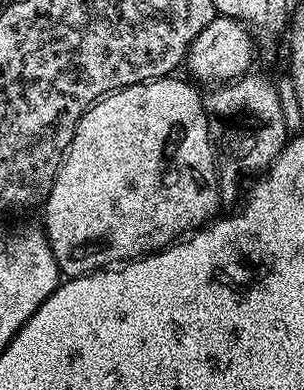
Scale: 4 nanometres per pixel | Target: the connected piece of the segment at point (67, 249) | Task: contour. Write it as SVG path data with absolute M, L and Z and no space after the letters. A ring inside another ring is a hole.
M176 75L159 77L153 81L120 89L116 93L109 93L107 97L102 97L92 104L82 115L74 131L74 139L67 153L64 154L64 161L60 165L56 182L52 184L48 200L42 206L42 212L44 212L42 229L54 251L54 259L58 263L60 272L65 278L81 277L83 273L103 269L113 263L127 263L135 261L137 257L147 257L149 253L157 253L160 249L165 249L167 245L209 224L221 212L219 211L222 209L222 202L218 158L212 143L212 136L208 133L208 117L204 114L202 93L201 90L195 89L197 86L191 80L188 80L189 82L179 81L178 78L179 76Z

